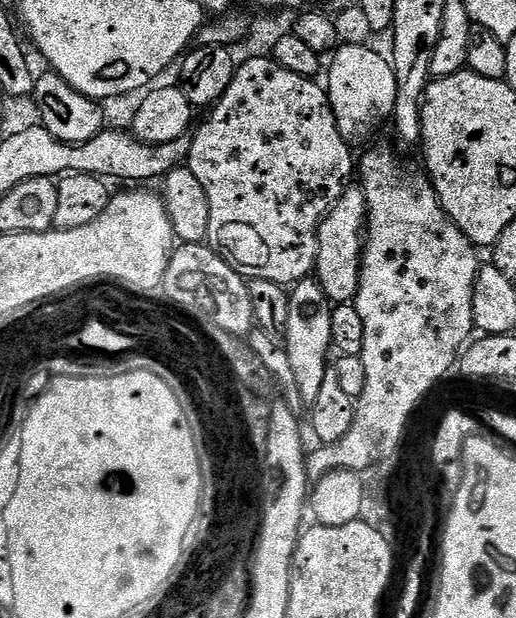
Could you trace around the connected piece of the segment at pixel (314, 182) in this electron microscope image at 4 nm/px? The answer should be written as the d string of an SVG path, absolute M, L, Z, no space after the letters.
M269 56L266 57L254 57L251 61L246 61L237 66L234 71L234 78L232 79L232 83L228 87L228 91L225 93L221 99L219 99L217 105L213 106L209 110L210 118L207 119L206 122L203 123L202 126L199 124L197 126L196 132L193 134L192 140L190 142L190 156L188 158L188 167L195 173L200 179L200 183L204 187L204 191L208 195L208 207L210 208L210 218L208 219L208 235L206 236L206 241L208 242L211 249L214 250L215 253L219 253L221 257L231 265L234 270L240 274L244 279L253 279L254 281L271 281L272 283L276 283L277 285L283 287L293 287L298 284L299 281L305 281L307 278L311 276L315 272L317 263L318 263L318 229L322 225L323 221L326 220L326 217L330 213L330 210L334 208L334 205L342 198L342 194L346 192L348 188L348 182L346 180L349 179L350 176L355 176L356 173L356 157L353 157L350 154L351 146L348 144L340 131L337 129L337 121L334 118L333 107L330 106L330 101L327 97L327 90L323 88L323 86L317 80L301 77L300 75L296 75L292 71L288 71L284 66L278 64L277 61L271 59Z

